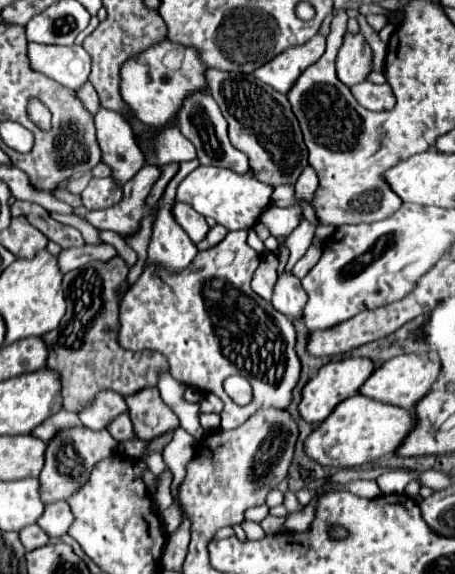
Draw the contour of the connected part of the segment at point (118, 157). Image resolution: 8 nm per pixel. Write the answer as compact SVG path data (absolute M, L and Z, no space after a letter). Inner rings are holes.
M104 108L98 110L94 122L98 144L102 150L102 162L112 168L114 178L122 180L122 184L128 182L136 174L136 170L146 164L130 124L124 120L122 114Z

